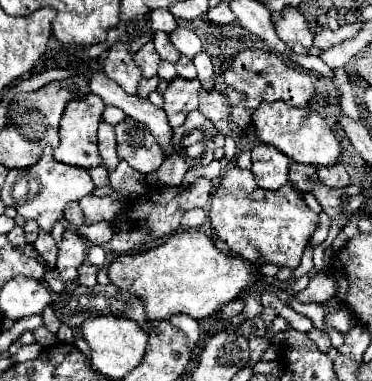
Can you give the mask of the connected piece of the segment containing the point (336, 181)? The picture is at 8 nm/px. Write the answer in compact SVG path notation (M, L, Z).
M338 163L334 167L318 167L318 177L328 187L346 187L350 185L346 169Z

